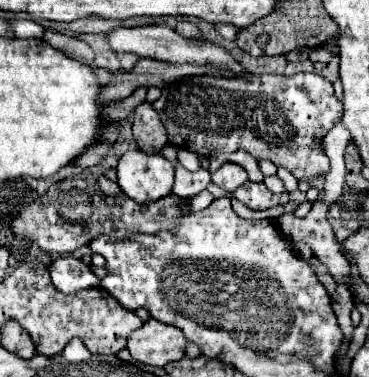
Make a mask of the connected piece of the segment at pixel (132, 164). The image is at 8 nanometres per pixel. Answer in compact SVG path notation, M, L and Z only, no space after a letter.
M128 150L116 170L118 186L134 202L156 202L172 192L174 166L164 154Z

